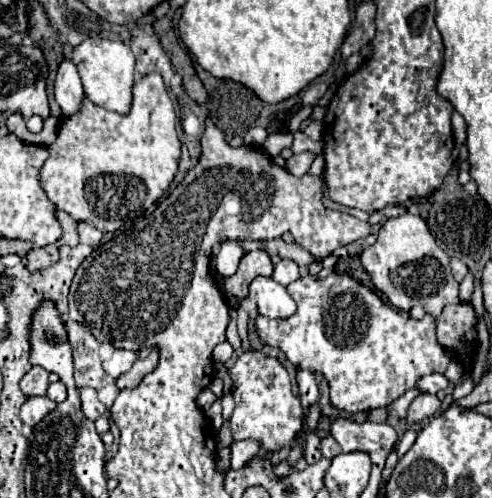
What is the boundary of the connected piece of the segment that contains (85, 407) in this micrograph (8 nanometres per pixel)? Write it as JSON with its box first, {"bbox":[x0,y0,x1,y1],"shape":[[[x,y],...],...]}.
{"bbox":[82,388,106,420],"shape":[[[82,388],[82,412],[88,420],[96,420],[106,412],[106,406],[98,400],[98,392],[94,388]]]}

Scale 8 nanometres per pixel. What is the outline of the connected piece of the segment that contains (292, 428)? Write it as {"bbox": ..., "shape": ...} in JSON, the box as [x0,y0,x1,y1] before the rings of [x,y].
{"bbox":[230,350,302,454],"shape":[[[246,350],[230,374],[234,382],[232,396],[236,402],[234,414],[230,418],[234,442],[254,438],[268,454],[274,454],[282,446],[290,444],[302,428],[302,406],[300,398],[292,394],[286,368],[276,358],[264,356],[260,350]]]}

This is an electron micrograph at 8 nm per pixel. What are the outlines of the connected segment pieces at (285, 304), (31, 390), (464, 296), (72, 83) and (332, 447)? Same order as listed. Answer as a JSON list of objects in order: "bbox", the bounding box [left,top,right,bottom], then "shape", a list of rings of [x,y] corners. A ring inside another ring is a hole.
[{"bbox":[248,276,296,318],"shape":[[[256,276],[252,280],[248,298],[256,302],[258,312],[266,318],[288,318],[296,312],[296,304],[286,288],[266,276]]]},{"bbox":[20,366,48,396],"shape":[[[32,366],[20,380],[20,388],[26,396],[44,396],[48,390],[48,372],[40,366]]]},{"bbox":[460,270,474,302],"shape":[[[468,270],[468,274],[460,282],[460,300],[468,302],[472,298],[472,292],[474,292],[474,274]]]},{"bbox":[54,60,84,116],"shape":[[[64,60],[58,68],[54,82],[54,98],[62,108],[62,116],[74,116],[84,102],[84,88],[78,76],[76,66],[70,60]]]},{"bbox":[320,436,342,460],"shape":[[[324,436],[320,440],[320,450],[322,450],[322,456],[332,460],[334,456],[338,456],[342,452],[342,448],[336,444],[336,440],[332,440],[332,436]]]}]

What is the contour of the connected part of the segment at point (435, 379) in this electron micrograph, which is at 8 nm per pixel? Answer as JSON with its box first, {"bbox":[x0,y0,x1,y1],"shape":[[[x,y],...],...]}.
{"bbox":[416,374,448,394],"shape":[[[428,374],[416,382],[416,390],[422,390],[426,394],[436,394],[438,390],[444,390],[446,386],[448,386],[448,380],[442,374]]]}

